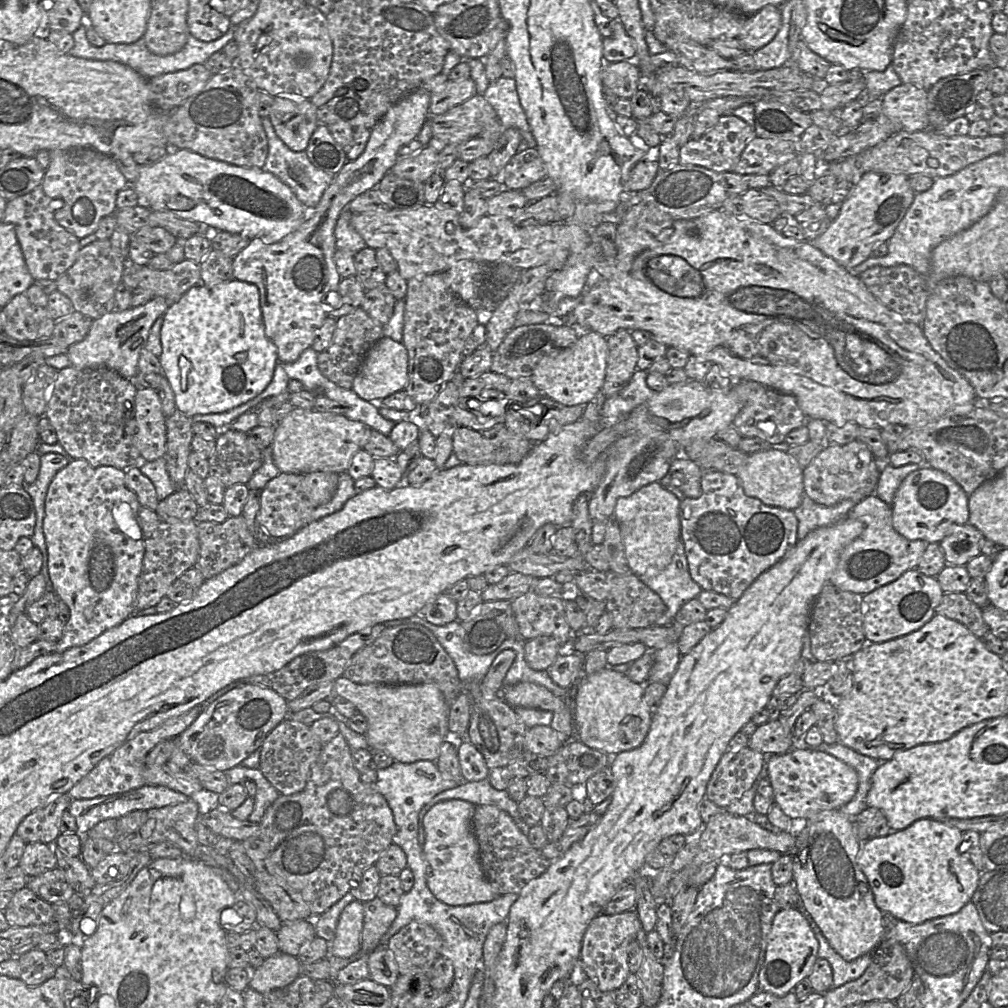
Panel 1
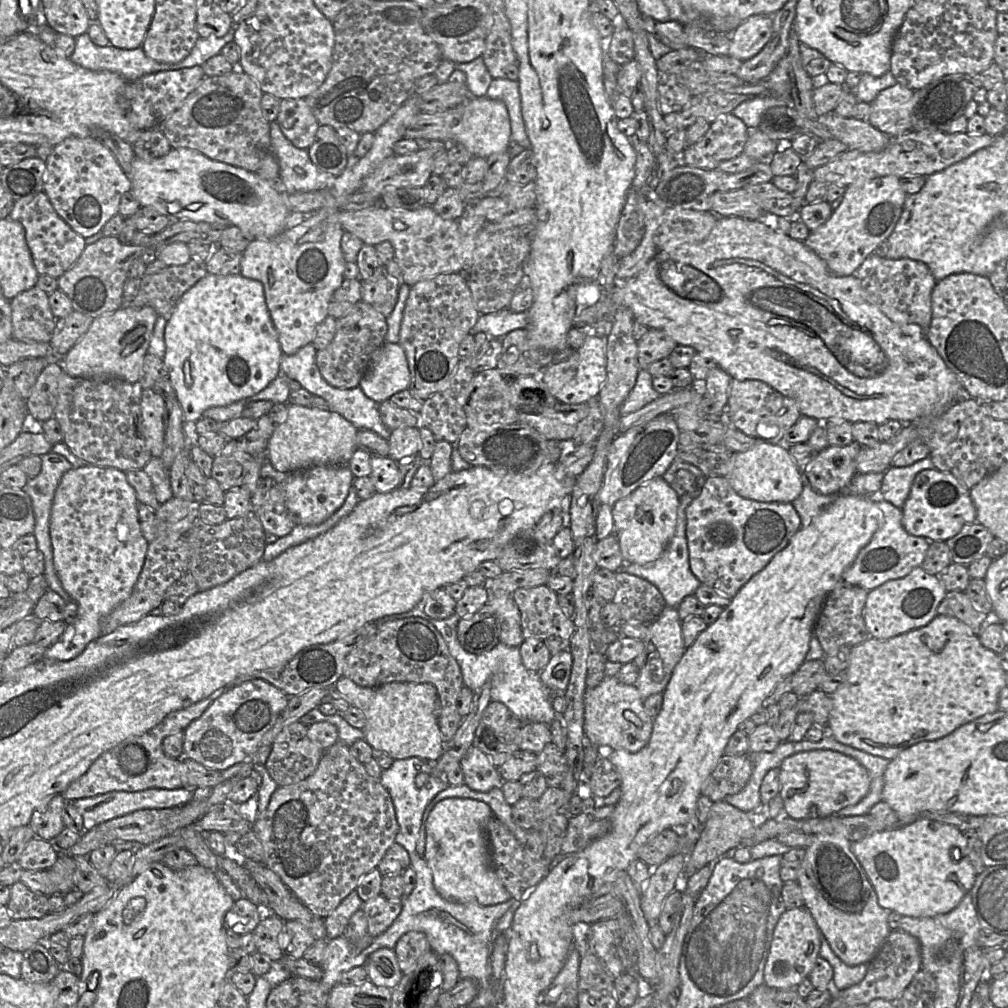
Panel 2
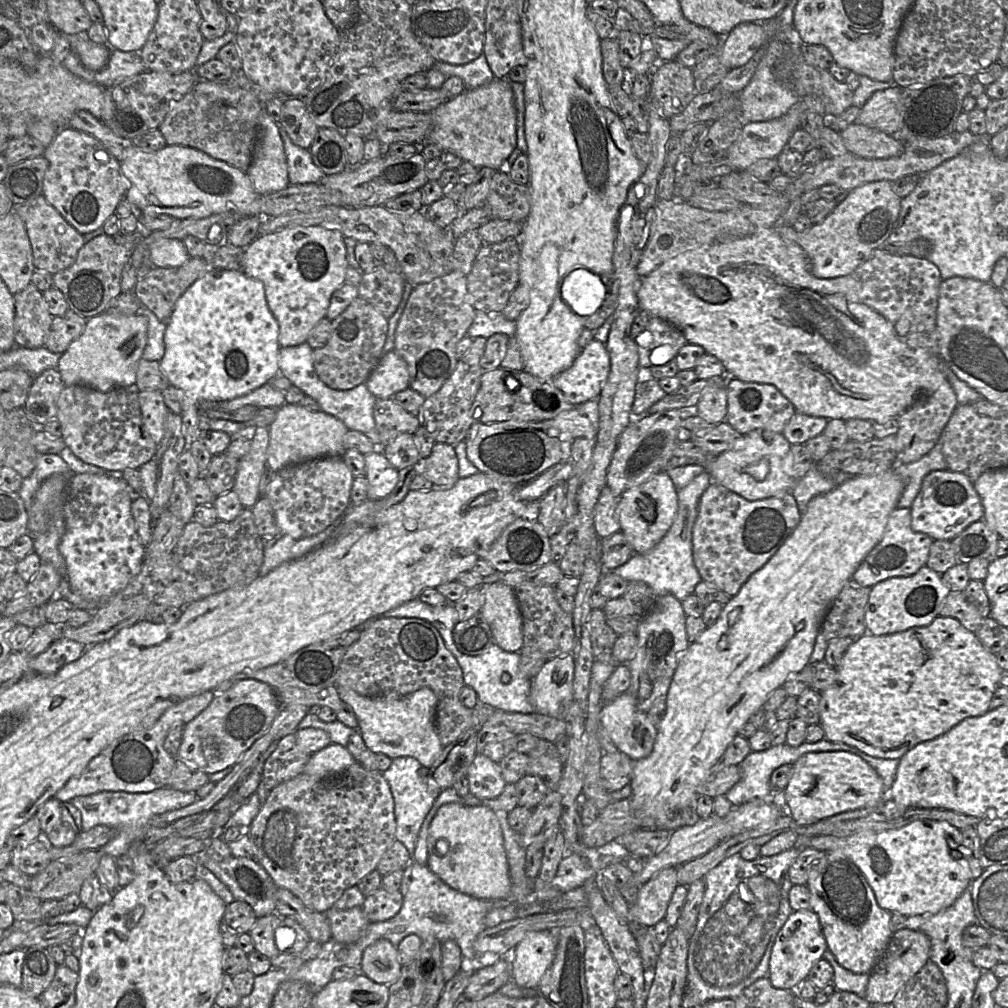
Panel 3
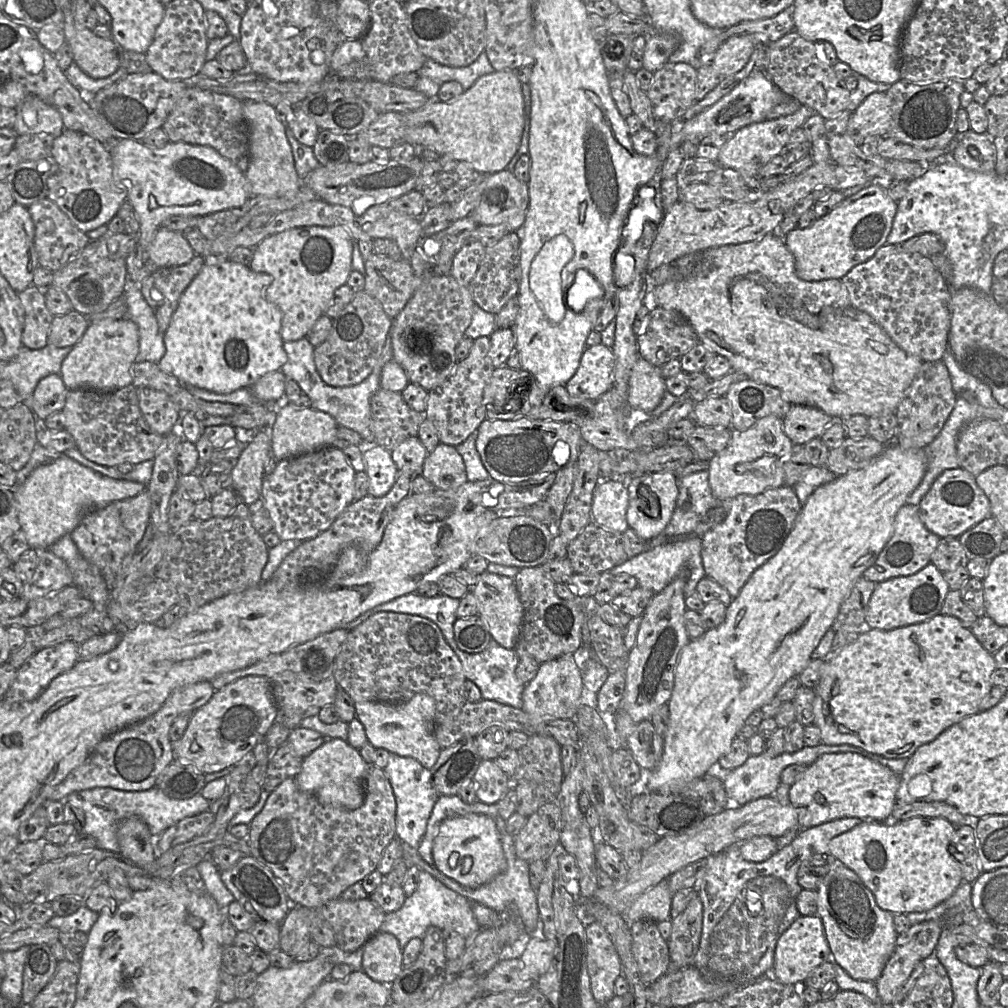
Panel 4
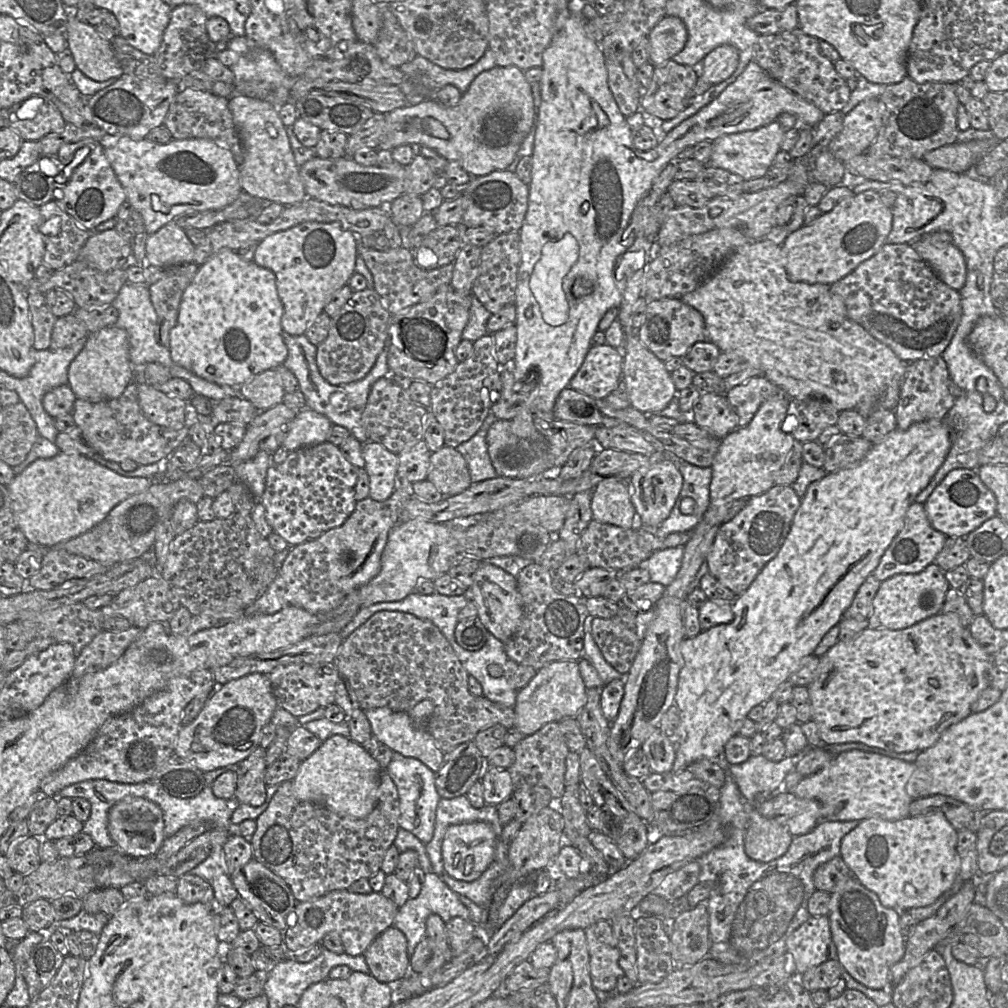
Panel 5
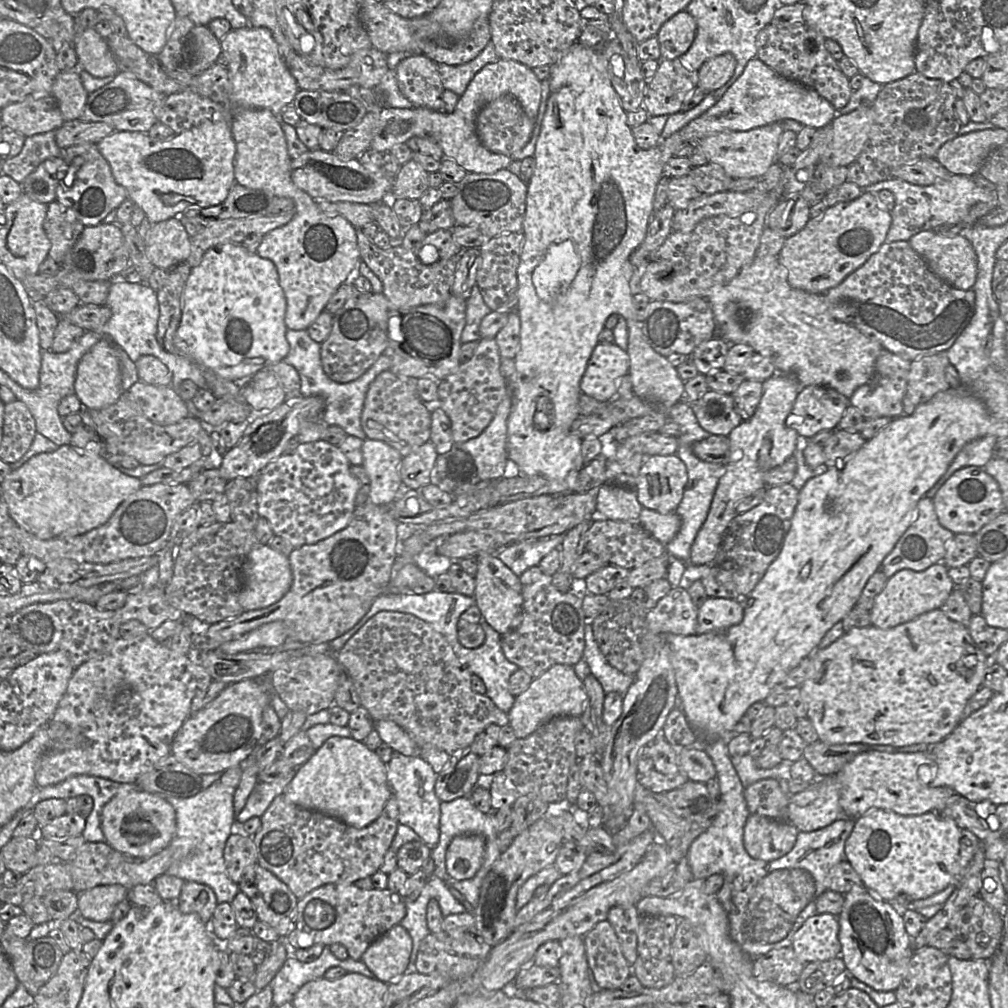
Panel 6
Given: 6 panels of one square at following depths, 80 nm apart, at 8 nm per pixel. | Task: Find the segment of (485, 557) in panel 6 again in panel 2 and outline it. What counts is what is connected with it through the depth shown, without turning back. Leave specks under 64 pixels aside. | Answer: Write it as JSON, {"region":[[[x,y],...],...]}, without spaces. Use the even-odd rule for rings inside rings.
{"region":[[[505,591],[489,592],[488,604],[493,608],[499,622],[499,642],[519,647],[524,641],[519,608],[512,594]]]}

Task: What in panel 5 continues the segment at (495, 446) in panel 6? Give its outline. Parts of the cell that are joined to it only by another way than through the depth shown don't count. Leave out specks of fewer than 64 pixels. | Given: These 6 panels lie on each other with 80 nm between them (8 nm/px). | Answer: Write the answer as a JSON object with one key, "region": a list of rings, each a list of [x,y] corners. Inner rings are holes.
{"region":[[[489,412],[478,431],[455,448],[467,464],[472,484],[497,476],[488,454],[486,442],[487,431],[496,420],[498,419],[495,415]]]}

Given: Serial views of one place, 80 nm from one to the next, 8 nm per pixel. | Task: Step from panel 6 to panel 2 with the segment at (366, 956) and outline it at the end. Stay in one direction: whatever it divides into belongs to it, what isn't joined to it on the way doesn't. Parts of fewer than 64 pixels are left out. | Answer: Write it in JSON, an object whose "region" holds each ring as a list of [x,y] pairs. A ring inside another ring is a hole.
{"region":[[[380,948],[371,953],[365,964],[368,979],[376,986],[393,989],[402,979],[394,949]]]}

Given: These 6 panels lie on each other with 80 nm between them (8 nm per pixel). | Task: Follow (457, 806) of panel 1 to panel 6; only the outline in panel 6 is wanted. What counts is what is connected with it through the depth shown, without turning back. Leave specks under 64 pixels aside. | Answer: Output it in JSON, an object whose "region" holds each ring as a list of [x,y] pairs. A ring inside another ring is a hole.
{"region":[[[481,835],[456,836],[446,851],[446,869],[451,878],[465,880],[472,878],[483,862],[485,840]]]}

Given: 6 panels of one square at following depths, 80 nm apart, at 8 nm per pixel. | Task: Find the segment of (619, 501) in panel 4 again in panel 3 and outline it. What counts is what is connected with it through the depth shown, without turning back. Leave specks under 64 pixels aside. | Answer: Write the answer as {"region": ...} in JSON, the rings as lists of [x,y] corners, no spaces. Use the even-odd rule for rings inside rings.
{"region":[[[604,486],[600,492],[594,511],[594,528],[600,539],[620,531],[617,515],[619,498],[607,486]]]}

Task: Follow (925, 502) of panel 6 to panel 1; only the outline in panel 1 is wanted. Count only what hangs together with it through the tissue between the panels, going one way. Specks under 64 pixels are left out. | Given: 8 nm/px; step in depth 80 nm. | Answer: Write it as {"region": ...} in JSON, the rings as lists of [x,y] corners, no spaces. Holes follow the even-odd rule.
{"region":[[[870,495],[853,506],[847,517],[862,522],[864,530],[842,550],[829,583],[844,591],[865,595],[917,567],[928,543],[924,540],[908,540],[896,532],[889,504],[876,495]]]}

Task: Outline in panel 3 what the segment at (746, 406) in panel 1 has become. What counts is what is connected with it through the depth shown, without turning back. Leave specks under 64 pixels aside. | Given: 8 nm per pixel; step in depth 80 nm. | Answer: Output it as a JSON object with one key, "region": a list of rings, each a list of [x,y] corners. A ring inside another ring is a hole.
{"region":[[[728,377],[726,422],[742,435],[756,429],[782,433],[795,412],[794,405],[774,385]]]}

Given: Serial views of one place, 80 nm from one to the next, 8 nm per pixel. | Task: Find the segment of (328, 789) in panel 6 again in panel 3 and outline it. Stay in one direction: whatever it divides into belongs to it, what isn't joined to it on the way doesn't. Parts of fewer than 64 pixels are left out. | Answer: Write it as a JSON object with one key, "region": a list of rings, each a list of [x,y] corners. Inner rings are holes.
{"region":[[[330,743],[310,756],[303,773],[314,778],[336,778],[354,762],[356,760],[347,747]]]}

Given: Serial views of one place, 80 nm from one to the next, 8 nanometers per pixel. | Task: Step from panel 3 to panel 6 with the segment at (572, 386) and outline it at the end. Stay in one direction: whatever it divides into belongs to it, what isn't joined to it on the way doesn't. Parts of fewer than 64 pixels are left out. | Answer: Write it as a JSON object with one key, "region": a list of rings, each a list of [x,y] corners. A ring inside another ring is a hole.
{"region":[[[598,343],[580,381],[581,392],[598,401],[615,397],[619,381],[628,373],[629,356],[615,343]]]}

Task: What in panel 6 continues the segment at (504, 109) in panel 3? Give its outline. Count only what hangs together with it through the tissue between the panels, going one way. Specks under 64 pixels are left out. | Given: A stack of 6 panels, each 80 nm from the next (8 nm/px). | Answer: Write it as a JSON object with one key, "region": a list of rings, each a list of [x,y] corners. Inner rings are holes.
{"region":[[[499,59],[476,73],[452,113],[425,107],[382,109],[370,148],[385,153],[398,144],[406,143],[412,137],[429,138],[439,144],[445,158],[453,159],[468,173],[493,174],[500,169],[506,169],[511,164],[512,157],[494,153],[481,143],[476,133],[479,111],[501,95],[512,94],[518,99],[527,116],[535,119],[540,107],[541,91],[541,81],[532,68],[515,60]]]}

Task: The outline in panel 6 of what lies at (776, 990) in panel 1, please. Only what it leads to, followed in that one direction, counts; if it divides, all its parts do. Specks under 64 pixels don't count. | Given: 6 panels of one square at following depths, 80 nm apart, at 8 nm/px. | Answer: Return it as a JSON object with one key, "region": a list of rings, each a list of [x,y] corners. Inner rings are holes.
{"region":[[[817,913],[810,916],[794,934],[791,947],[805,965],[841,957],[838,916]]]}

